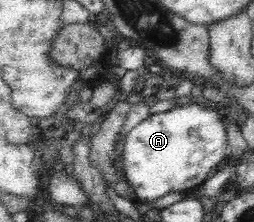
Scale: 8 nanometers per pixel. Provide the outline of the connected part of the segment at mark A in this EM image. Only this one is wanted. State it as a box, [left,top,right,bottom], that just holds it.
[120,103,228,201]

